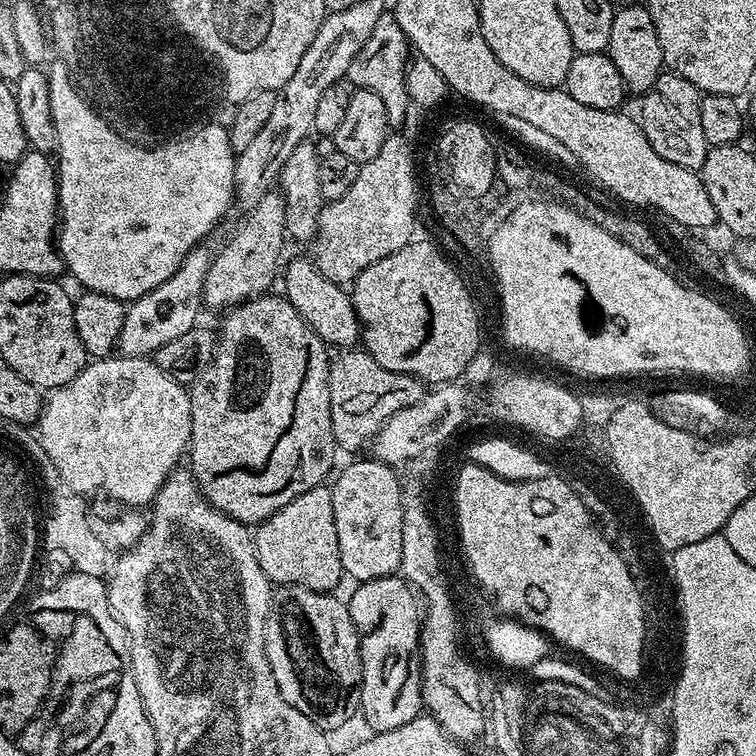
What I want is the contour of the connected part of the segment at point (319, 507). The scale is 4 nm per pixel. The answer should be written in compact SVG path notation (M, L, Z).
M321 486L298 494L270 518L254 528L258 566L276 586L302 586L315 592L335 593L345 579L342 554L338 554L338 530L334 526L331 487Z

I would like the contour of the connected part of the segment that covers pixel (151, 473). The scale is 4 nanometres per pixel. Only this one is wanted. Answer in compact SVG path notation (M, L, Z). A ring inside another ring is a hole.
M119 354L96 358L85 364L78 378L47 393L44 409L40 411L38 437L54 467L84 468L80 472L86 472L86 476L76 476L76 488L82 488L84 482L84 488L92 488L96 494L105 492L110 499L126 504L124 506L148 506L155 501L165 478L177 471L180 455L189 451L192 439L190 392L159 368L155 359Z

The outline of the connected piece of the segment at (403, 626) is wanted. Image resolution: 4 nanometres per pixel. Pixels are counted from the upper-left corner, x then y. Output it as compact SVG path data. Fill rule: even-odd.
M399 574L377 580L366 580L357 583L355 587L352 597L347 597L346 603L350 610L350 618L360 636L360 657L364 681L360 687L358 712L361 717L364 715L364 720L372 727L373 733L398 730L398 726L406 726L406 722L421 715L424 702L420 689L419 661L422 604L412 585Z

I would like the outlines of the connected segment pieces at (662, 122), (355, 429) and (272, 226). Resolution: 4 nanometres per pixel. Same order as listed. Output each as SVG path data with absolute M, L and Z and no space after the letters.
M663 71L654 82L654 86L643 93L638 119L640 128L650 138L650 146L666 158L666 162L674 162L674 166L698 170L706 162L709 145L706 134L702 134L702 106L700 91L686 78L677 72Z
M344 350L331 361L330 422L337 445L348 452L356 452L364 443L372 442L388 419L404 407L413 406L426 393L425 385L417 376L407 376L386 370L374 362L363 350Z
M279 191L264 195L249 212L243 213L240 229L224 244L221 252L212 257L212 265L204 283L203 307L227 310L244 304L256 296L263 296L272 283L277 283L280 264L280 250L286 241L286 206Z

